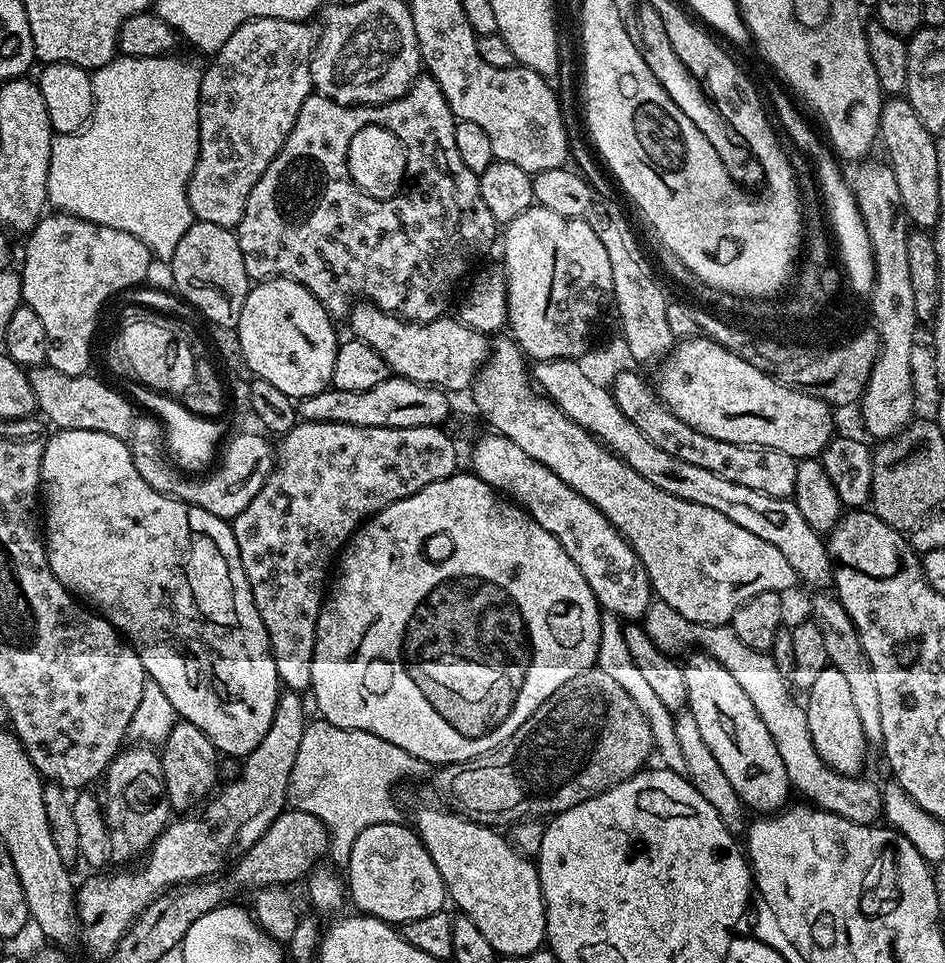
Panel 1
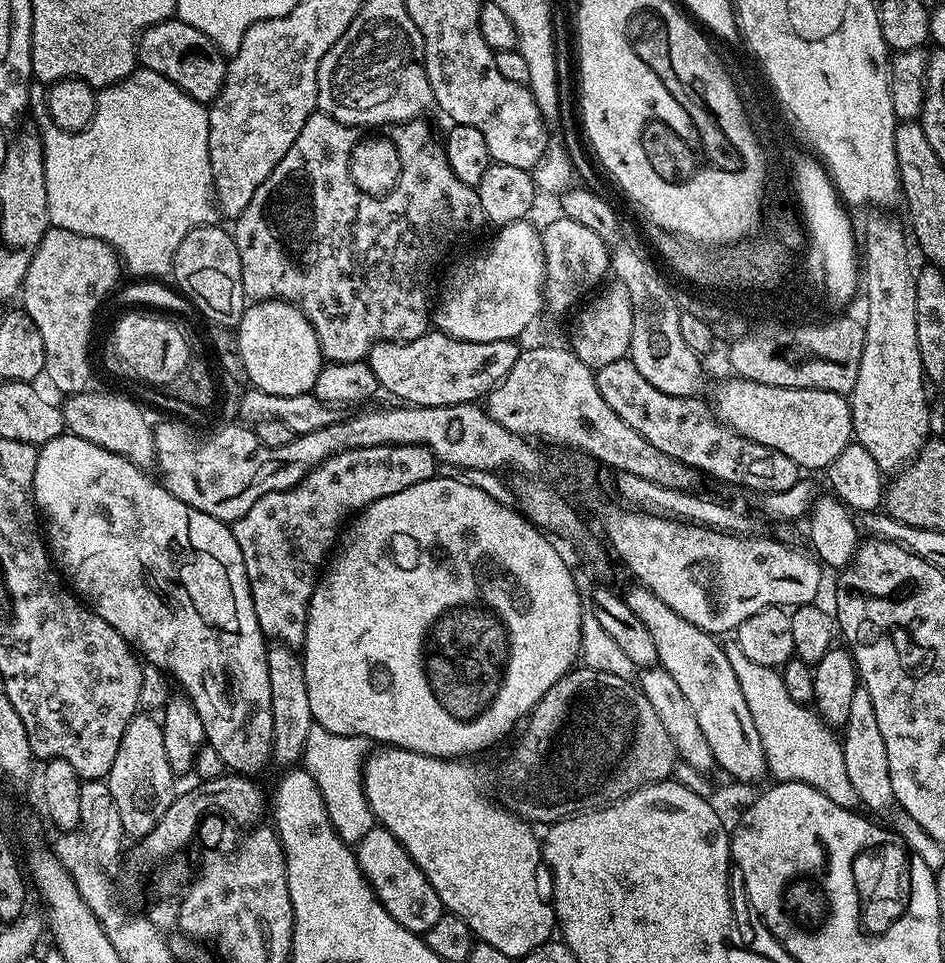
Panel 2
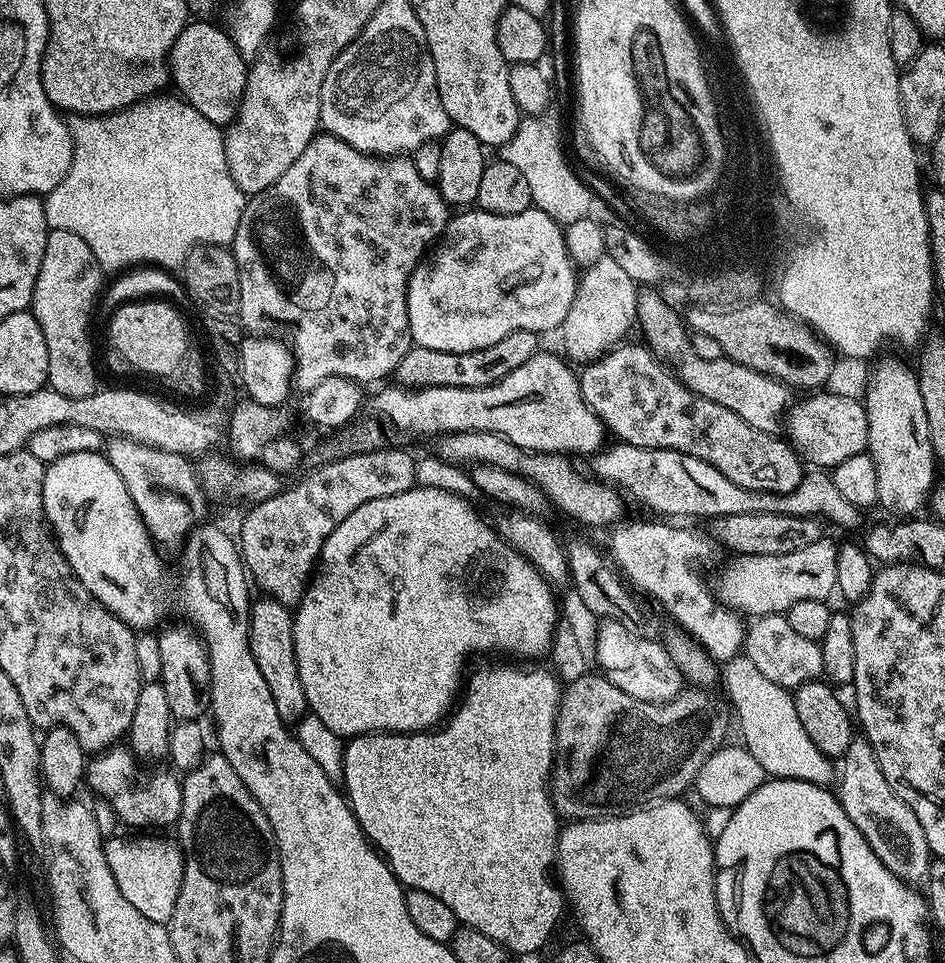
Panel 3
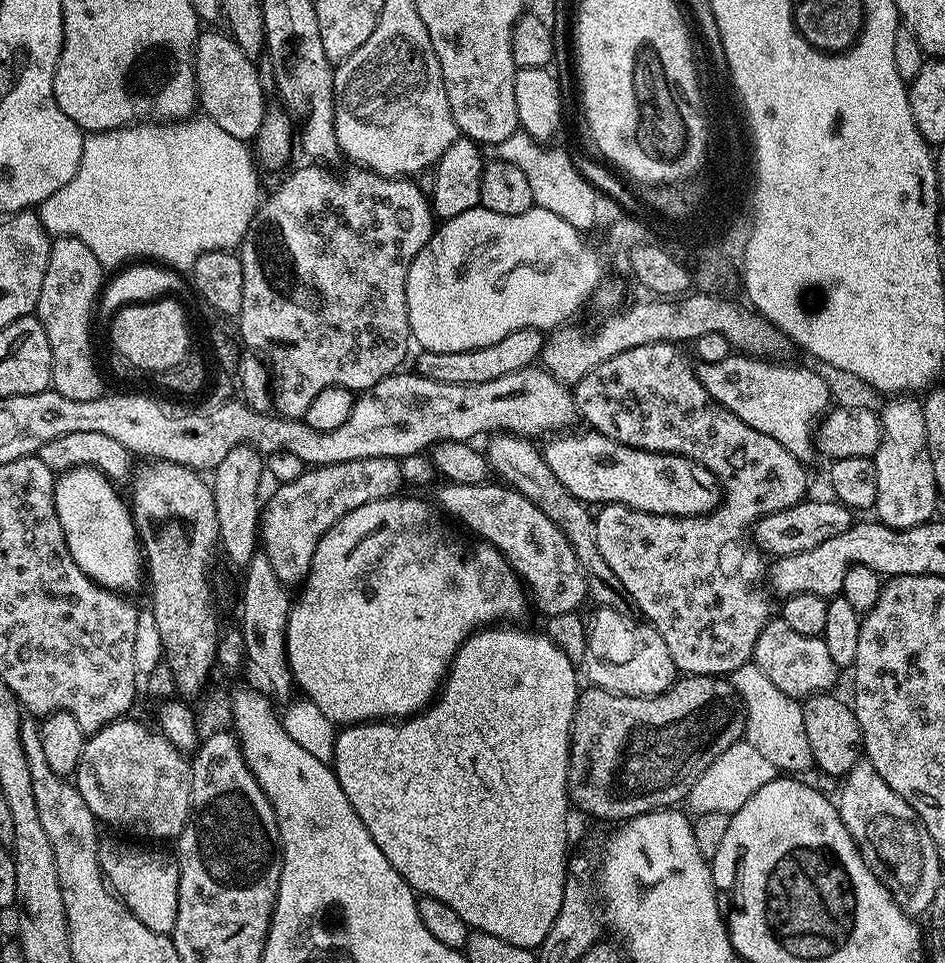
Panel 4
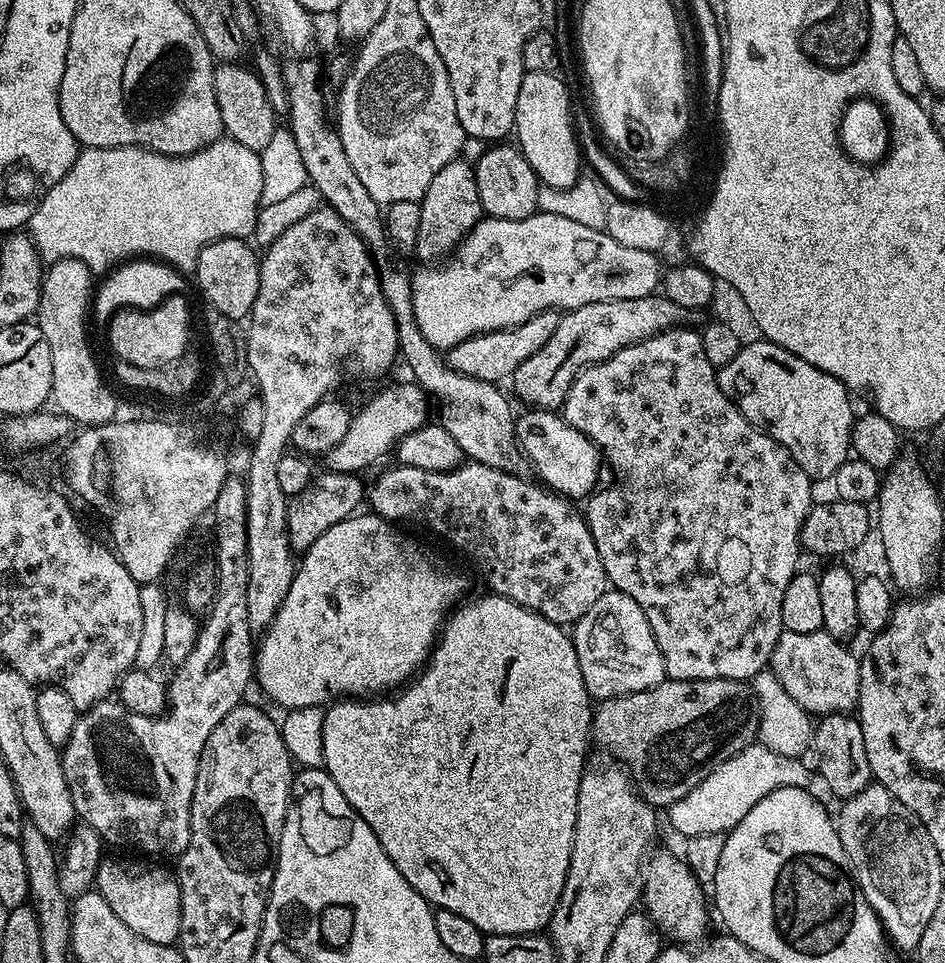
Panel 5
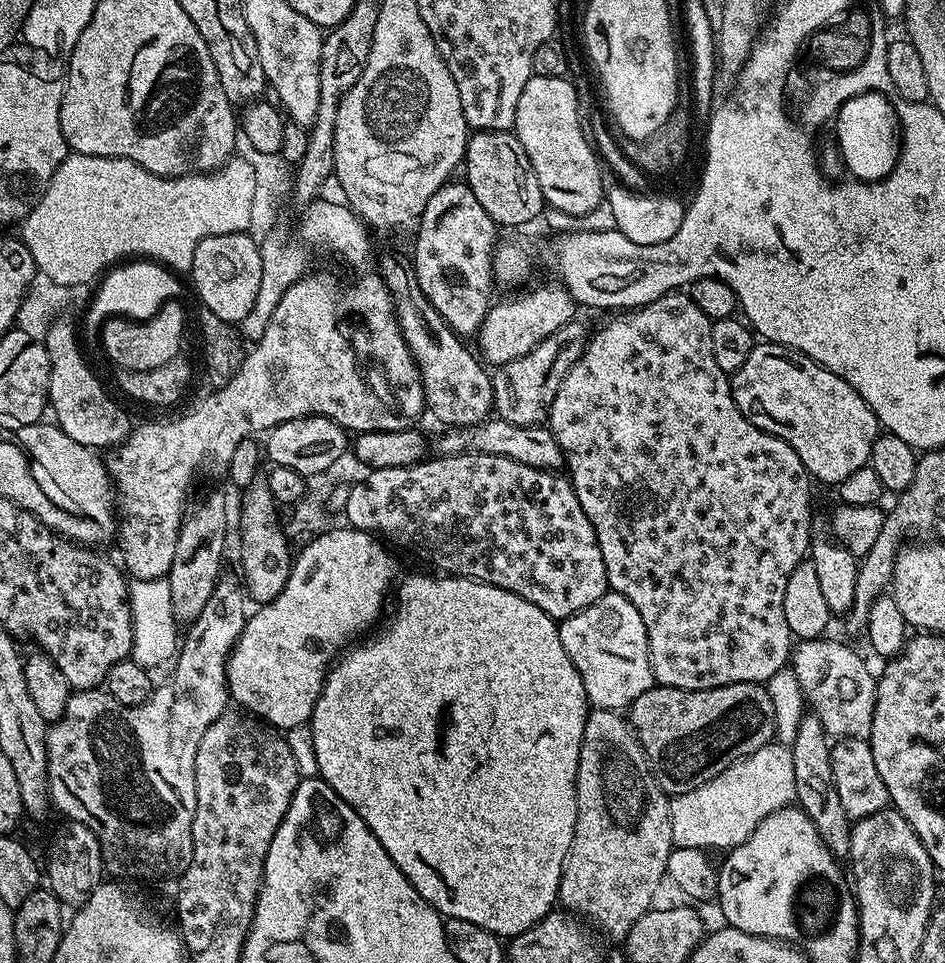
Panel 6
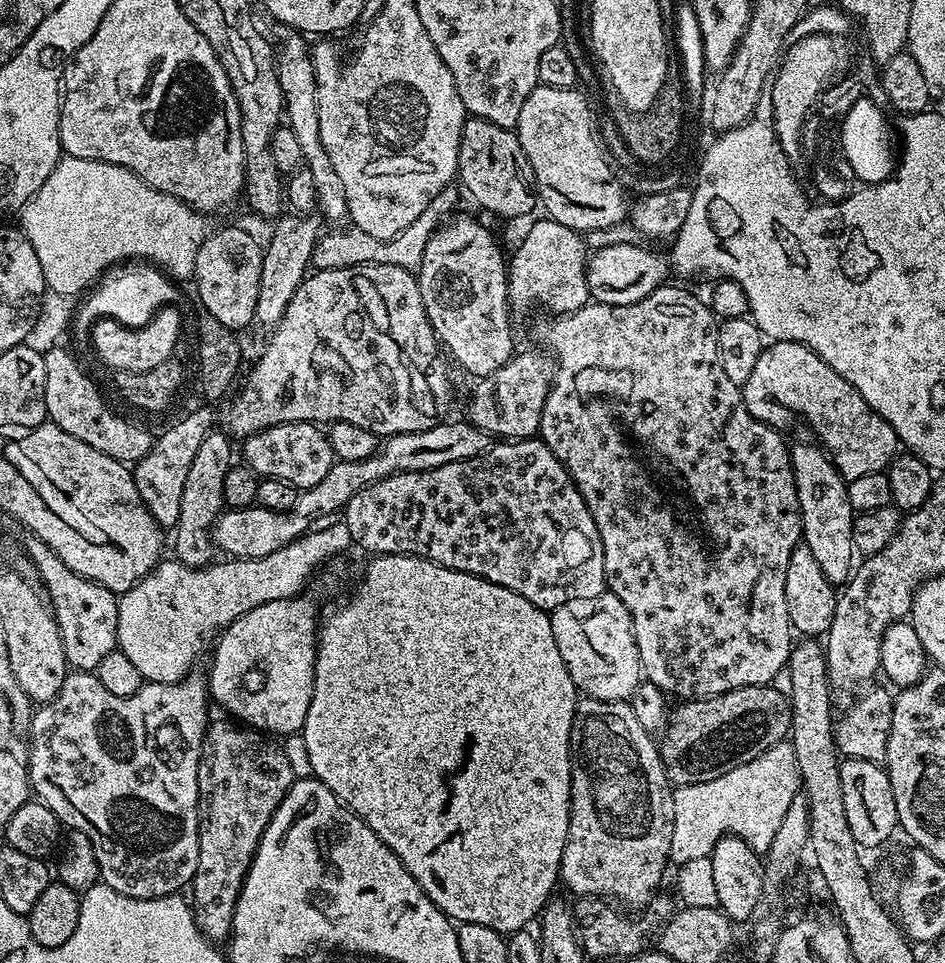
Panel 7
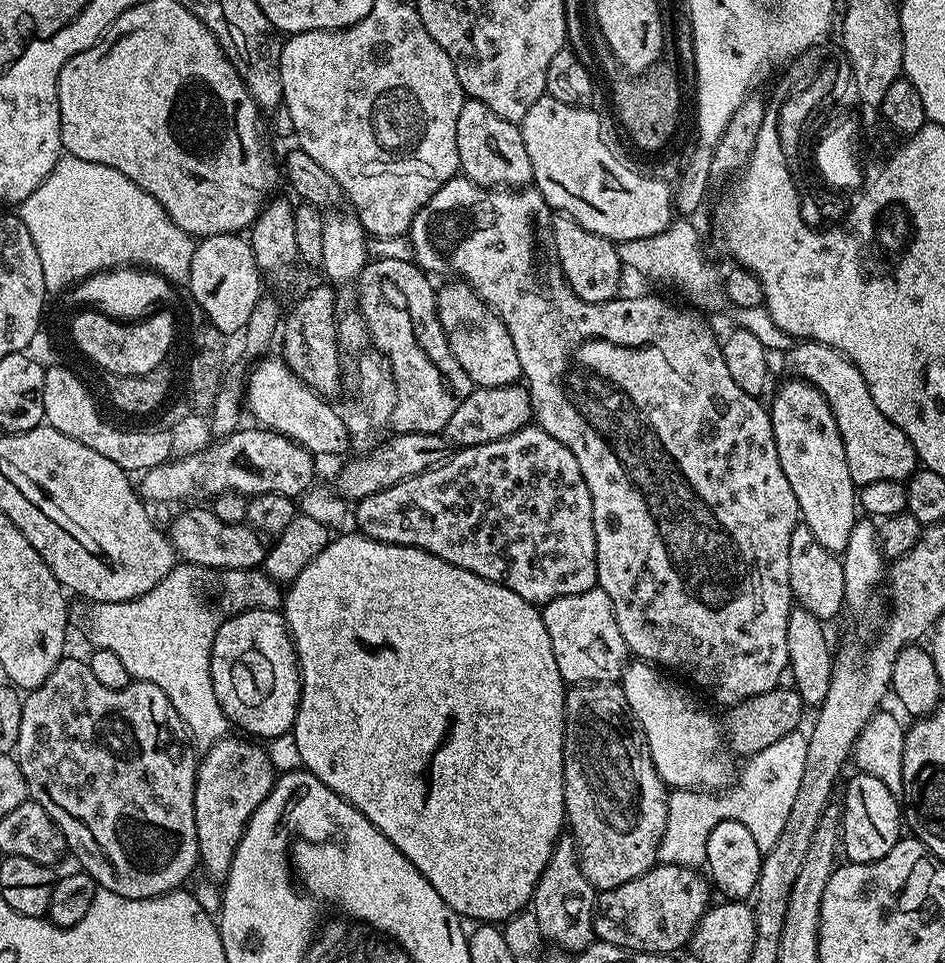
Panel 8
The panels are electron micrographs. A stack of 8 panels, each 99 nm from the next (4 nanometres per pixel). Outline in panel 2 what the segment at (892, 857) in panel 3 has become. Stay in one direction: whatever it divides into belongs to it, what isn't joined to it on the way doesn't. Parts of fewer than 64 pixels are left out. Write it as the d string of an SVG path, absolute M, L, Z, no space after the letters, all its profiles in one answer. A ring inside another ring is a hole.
M862 686L854 690L854 698L850 702L850 714L846 714L846 722L842 726L842 743L846 758L846 775L858 790L861 805L869 813L884 812L893 807L894 797L890 786L890 762L886 758L886 742L882 742L882 733L878 727L878 717L874 715L874 702L870 702L870 694Z

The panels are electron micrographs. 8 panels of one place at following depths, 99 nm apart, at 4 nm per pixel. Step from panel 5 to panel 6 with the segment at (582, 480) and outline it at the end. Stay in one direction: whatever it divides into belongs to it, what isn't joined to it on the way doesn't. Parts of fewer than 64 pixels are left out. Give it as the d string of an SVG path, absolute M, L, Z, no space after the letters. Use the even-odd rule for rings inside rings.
M490 418L483 424L476 424L473 428L444 430L444 433L434 440L434 452L436 456L461 456L464 452L494 454L502 458L514 458L514 462L522 462L526 466L545 470L556 470L564 464L564 453L556 444L551 428L539 424L514 426L499 418Z

